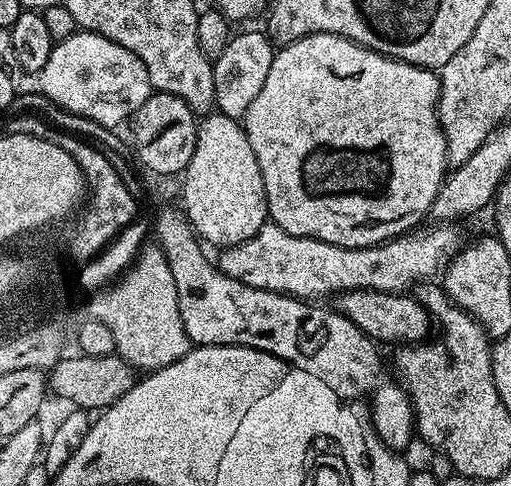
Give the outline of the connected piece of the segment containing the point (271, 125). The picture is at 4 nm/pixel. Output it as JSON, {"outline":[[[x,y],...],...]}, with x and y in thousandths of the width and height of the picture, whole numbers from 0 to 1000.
{"outline":[[[616,68],[605,76],[583,80],[575,88],[542,99],[538,113],[536,130],[528,130],[528,146],[521,152],[521,171],[513,171],[513,187],[505,187],[505,198],[499,200],[497,212],[489,212],[489,228],[481,228],[481,237],[474,245],[477,267],[489,286],[489,302],[497,309],[497,327],[505,327],[505,344],[513,352],[513,377],[517,379],[521,409],[524,412],[524,442],[530,461],[552,467],[552,475],[560,475],[568,484],[622,492],[630,500],[654,500],[661,508],[677,508],[679,512],[714,512],[726,504],[750,504],[753,496],[763,496],[771,488],[789,488],[793,479],[812,473],[820,465],[814,461],[828,447],[836,449],[843,440],[849,409],[857,401],[857,393],[869,383],[871,362],[881,348],[873,278],[869,276],[867,259],[861,257],[861,237],[857,230],[857,210],[861,206],[859,156],[843,142],[824,142],[818,134],[804,134],[793,126],[773,126],[767,117],[750,117],[748,111],[734,109],[730,101],[718,101],[685,80],[663,76],[661,72],[646,72],[644,68]]]}

